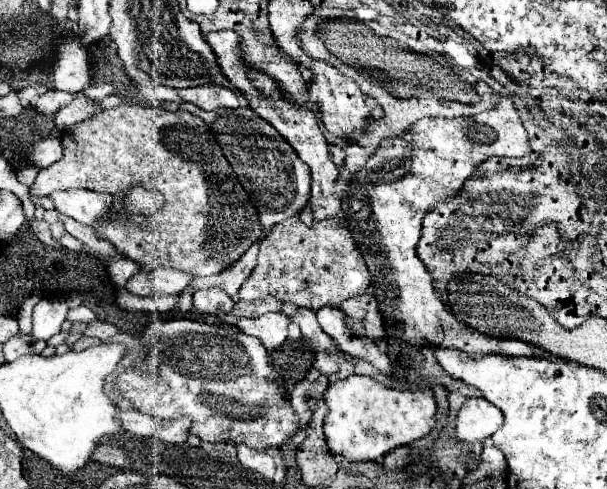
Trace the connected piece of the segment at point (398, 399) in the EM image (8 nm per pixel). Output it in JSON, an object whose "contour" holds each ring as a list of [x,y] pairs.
{"contour":[[[350,375],[348,379],[336,381],[326,389],[324,399],[330,409],[324,419],[328,447],[336,455],[344,455],[348,461],[360,463],[380,459],[390,449],[428,435],[436,423],[436,401],[430,391],[396,391],[370,377]]]}

